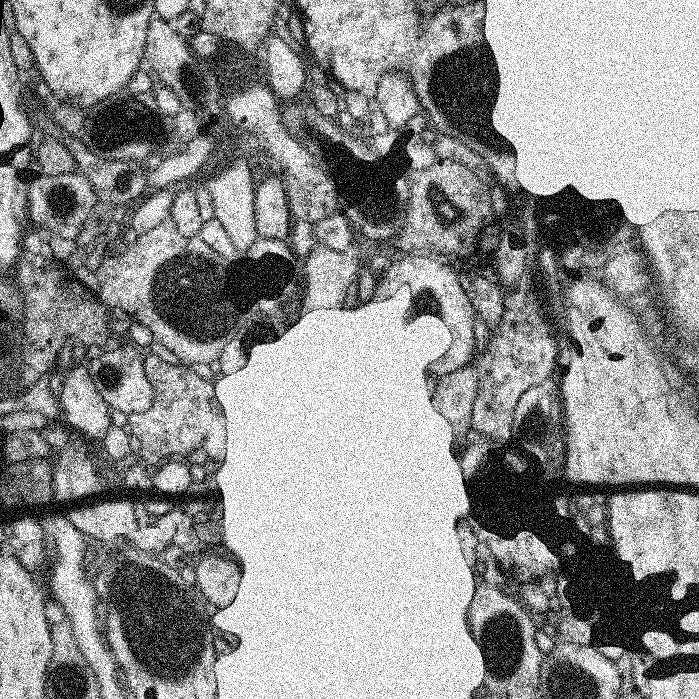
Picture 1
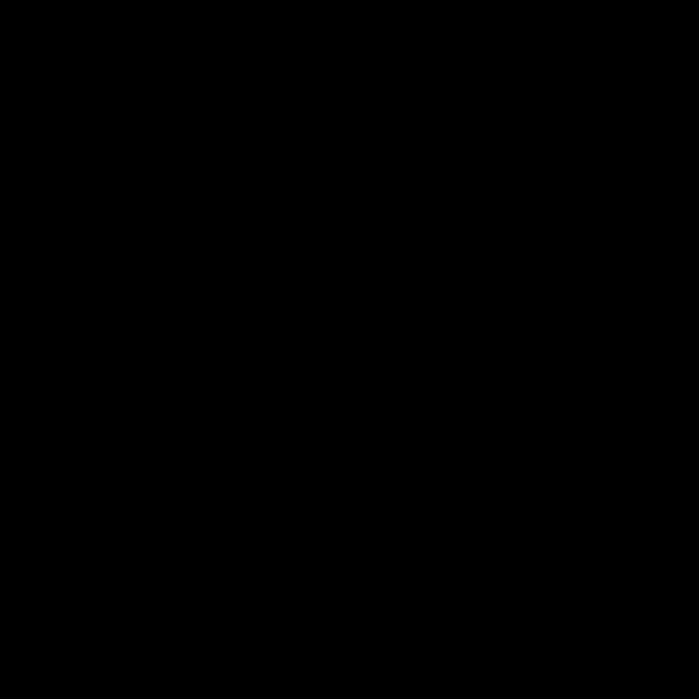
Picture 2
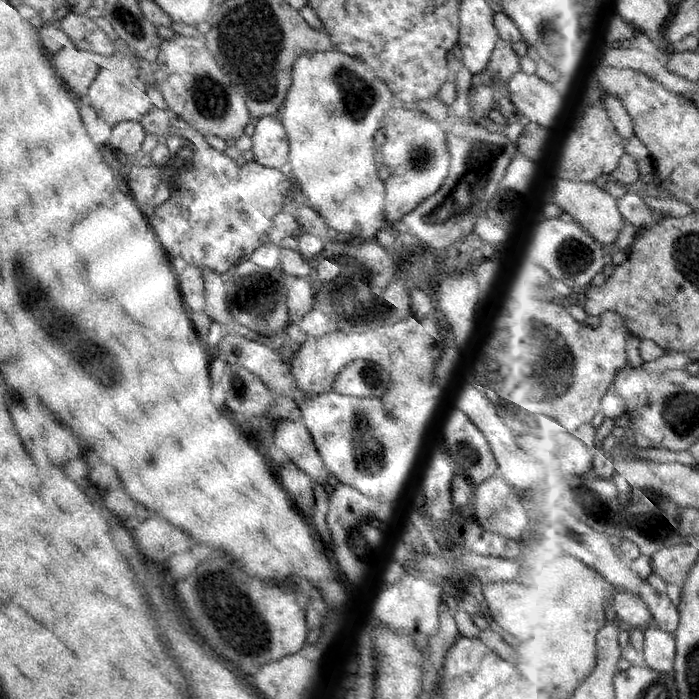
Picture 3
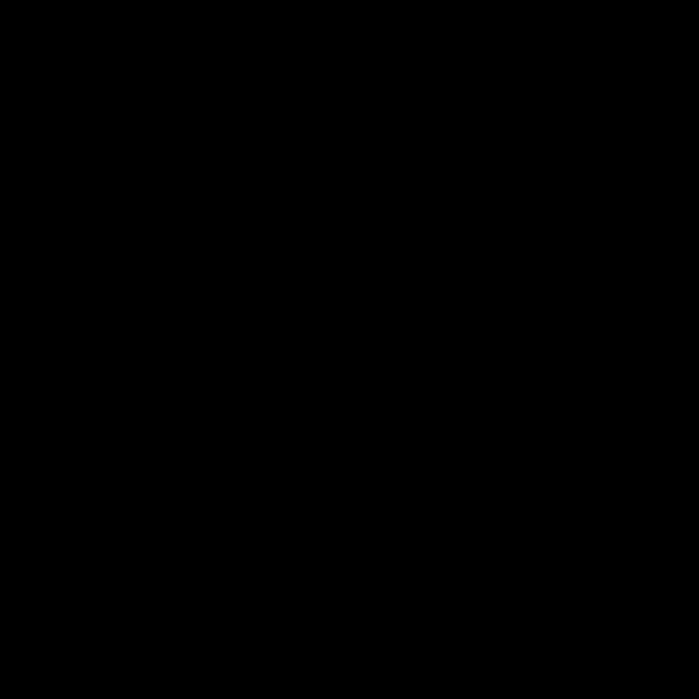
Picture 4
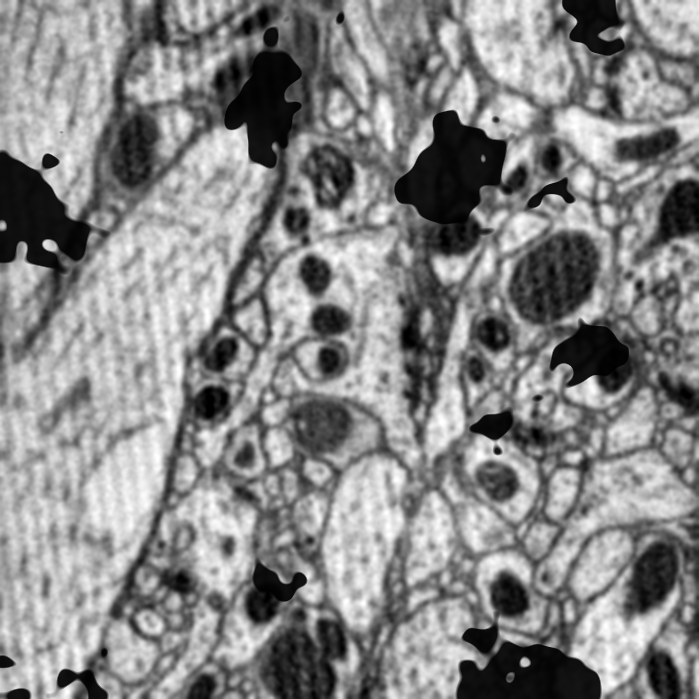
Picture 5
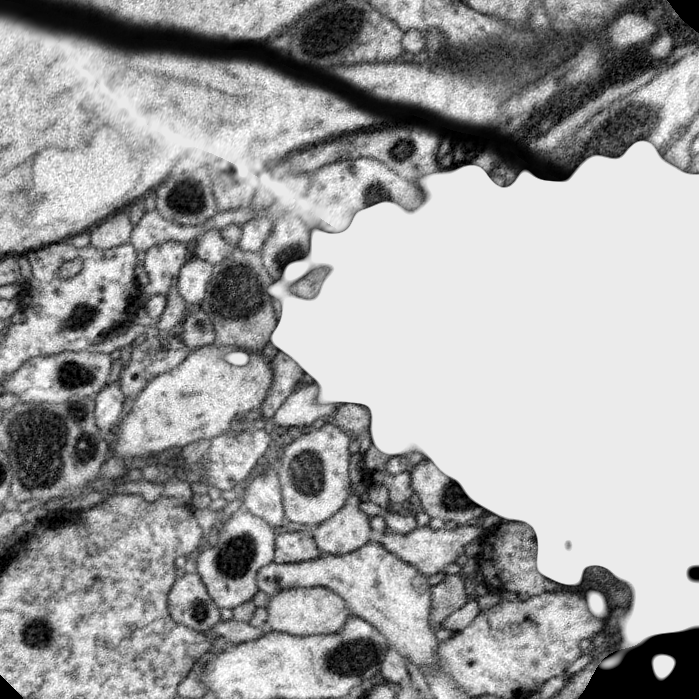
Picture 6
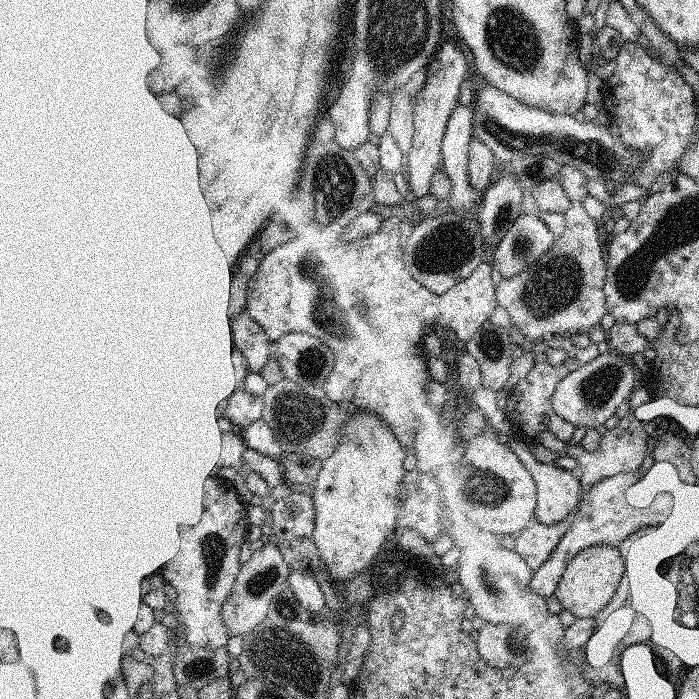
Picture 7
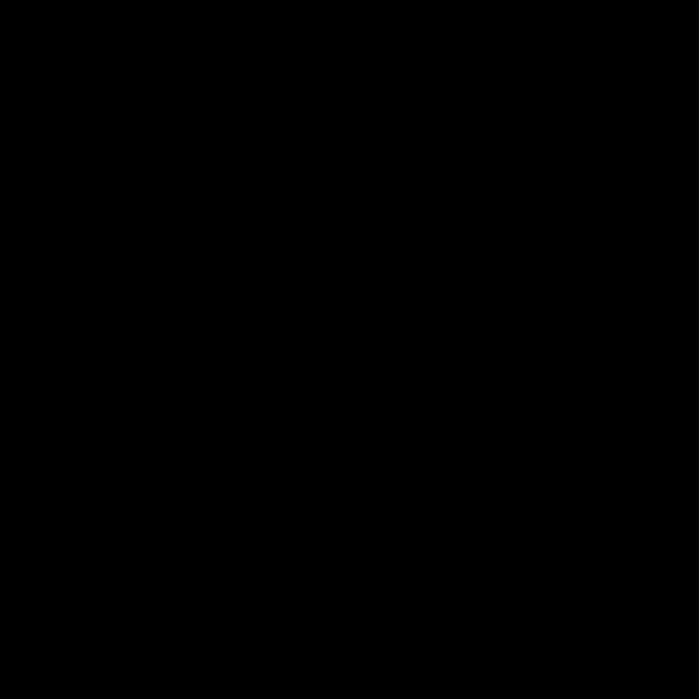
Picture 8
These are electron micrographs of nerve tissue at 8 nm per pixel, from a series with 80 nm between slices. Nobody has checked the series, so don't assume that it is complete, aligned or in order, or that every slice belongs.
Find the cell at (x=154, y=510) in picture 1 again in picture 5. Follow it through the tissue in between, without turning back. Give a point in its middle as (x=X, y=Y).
(x=563, y=486)

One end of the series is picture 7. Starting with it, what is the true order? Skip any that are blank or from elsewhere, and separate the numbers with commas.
7, 6, 5, 3, 1

